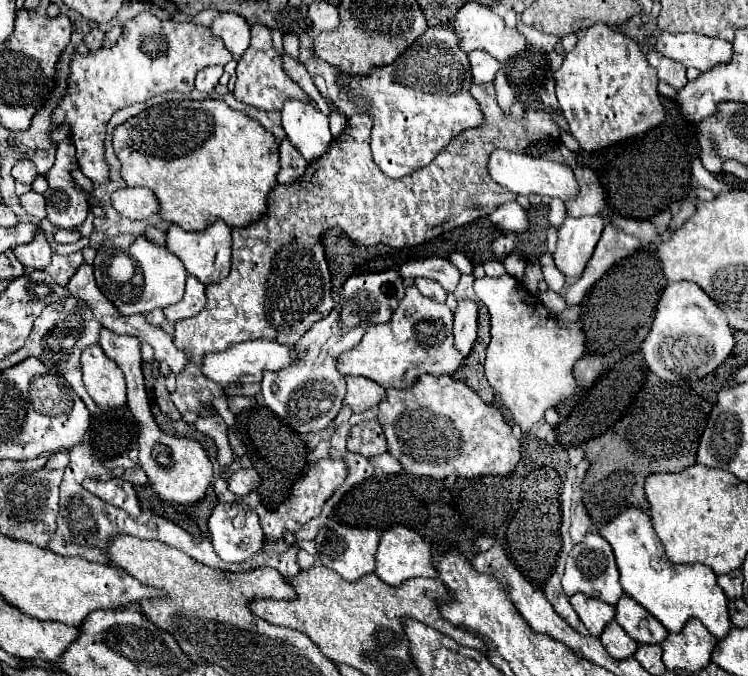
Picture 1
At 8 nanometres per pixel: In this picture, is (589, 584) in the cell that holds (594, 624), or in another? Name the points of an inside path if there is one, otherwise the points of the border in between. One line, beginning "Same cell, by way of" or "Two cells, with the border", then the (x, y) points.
Two cells, with the border (569, 597), (578, 592), (583, 592), (586, 596), (615, 605)

